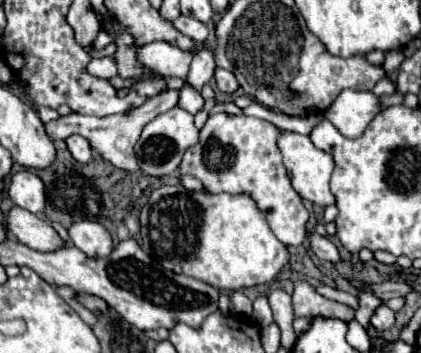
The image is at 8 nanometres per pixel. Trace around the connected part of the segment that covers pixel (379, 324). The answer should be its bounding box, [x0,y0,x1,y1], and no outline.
[371,304,395,332]

